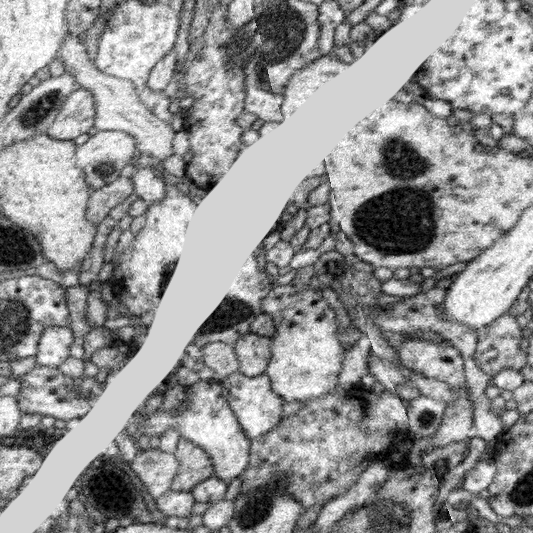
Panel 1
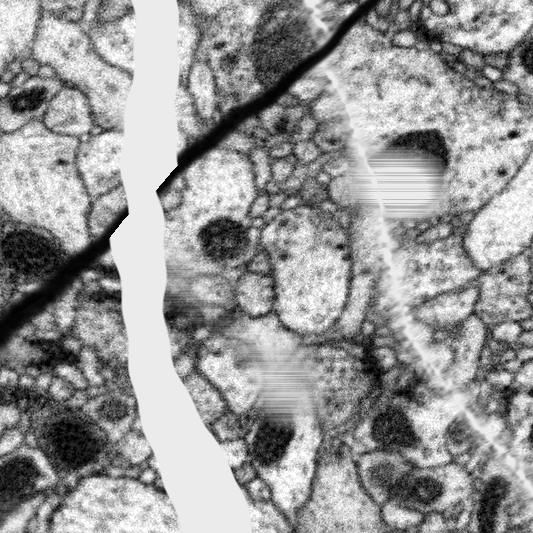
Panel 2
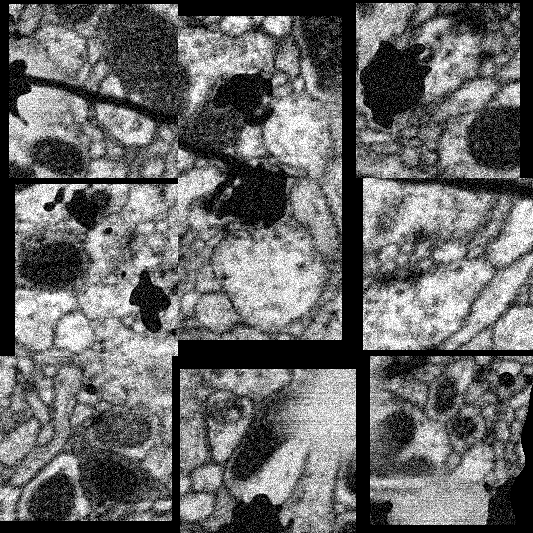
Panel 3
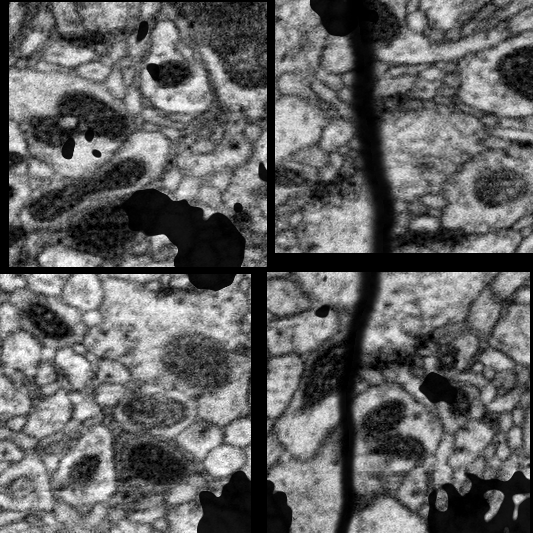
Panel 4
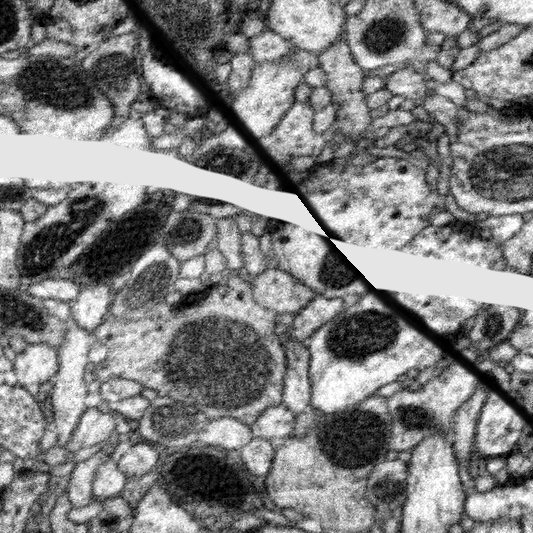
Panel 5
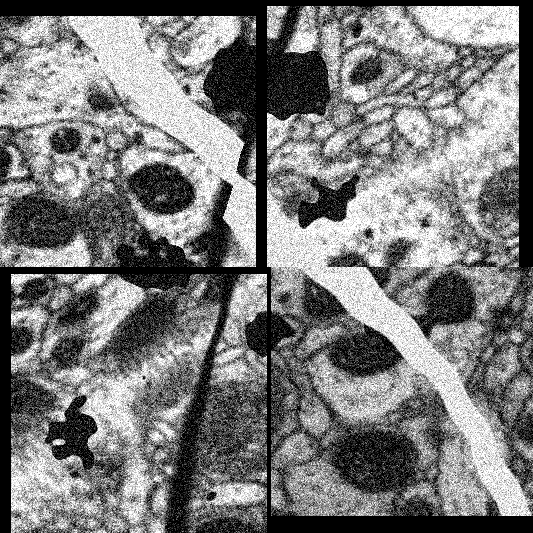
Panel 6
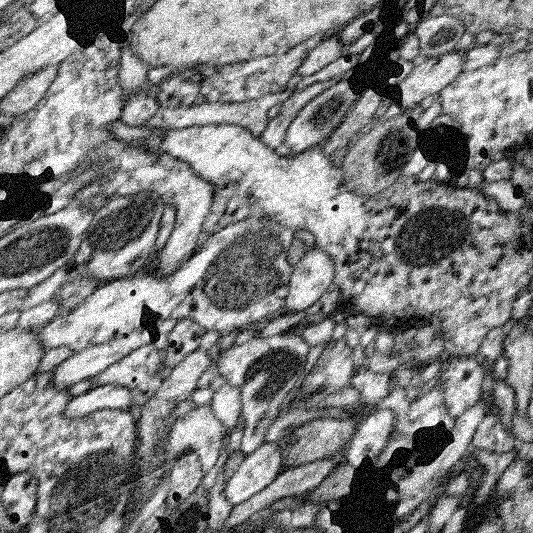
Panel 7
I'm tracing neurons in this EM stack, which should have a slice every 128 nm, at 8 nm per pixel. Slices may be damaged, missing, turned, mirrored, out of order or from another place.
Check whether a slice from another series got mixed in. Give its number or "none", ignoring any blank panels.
7

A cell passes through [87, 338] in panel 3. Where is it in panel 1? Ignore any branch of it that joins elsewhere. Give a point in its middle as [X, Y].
[53, 351]

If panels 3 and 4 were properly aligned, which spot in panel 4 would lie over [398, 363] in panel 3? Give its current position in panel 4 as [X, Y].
[382, 351]

